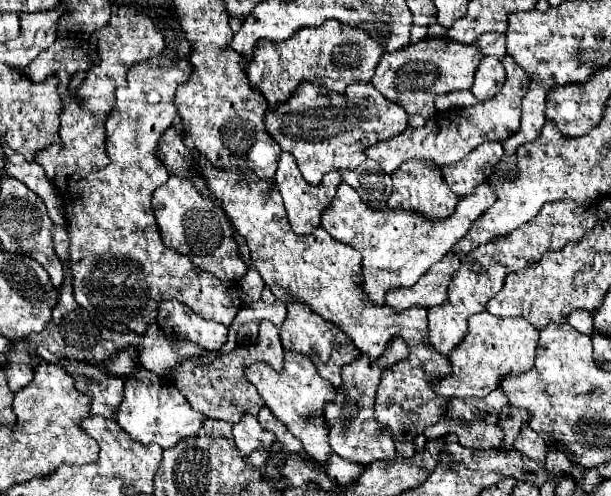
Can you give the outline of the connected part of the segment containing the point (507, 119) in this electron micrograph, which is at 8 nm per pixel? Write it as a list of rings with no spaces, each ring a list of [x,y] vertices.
[[[506,55],[502,59],[502,63],[506,69],[506,83],[498,91],[496,97],[492,97],[484,103],[476,103],[472,107],[464,107],[464,109],[438,111],[434,117],[430,117],[426,121],[426,125],[422,129],[408,127],[404,133],[368,147],[364,151],[366,157],[376,161],[388,175],[392,175],[408,159],[430,159],[438,167],[446,167],[450,163],[456,163],[464,155],[468,155],[480,143],[504,141],[506,137],[510,137],[514,131],[518,131],[520,101],[528,91],[530,75],[510,55]]]

